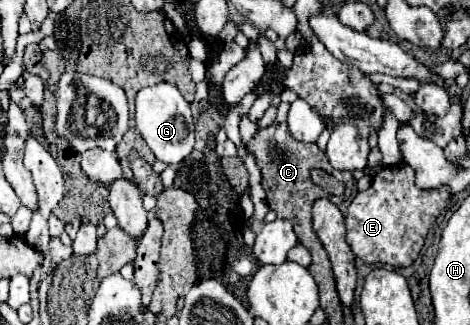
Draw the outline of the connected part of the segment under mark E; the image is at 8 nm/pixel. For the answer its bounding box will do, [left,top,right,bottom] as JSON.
[347,164,449,268]

